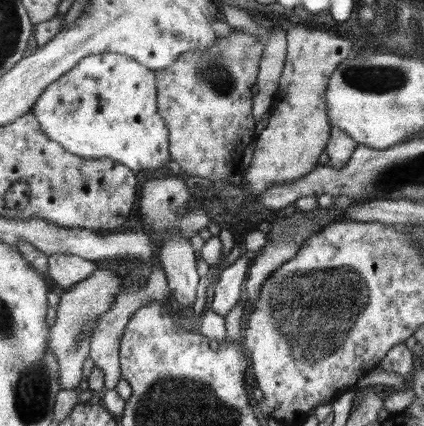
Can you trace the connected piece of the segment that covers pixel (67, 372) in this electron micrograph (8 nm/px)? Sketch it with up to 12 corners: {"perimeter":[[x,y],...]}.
{"perimeter":[[97,267],[60,295],[50,349],[75,389],[98,316],[124,280]]}

